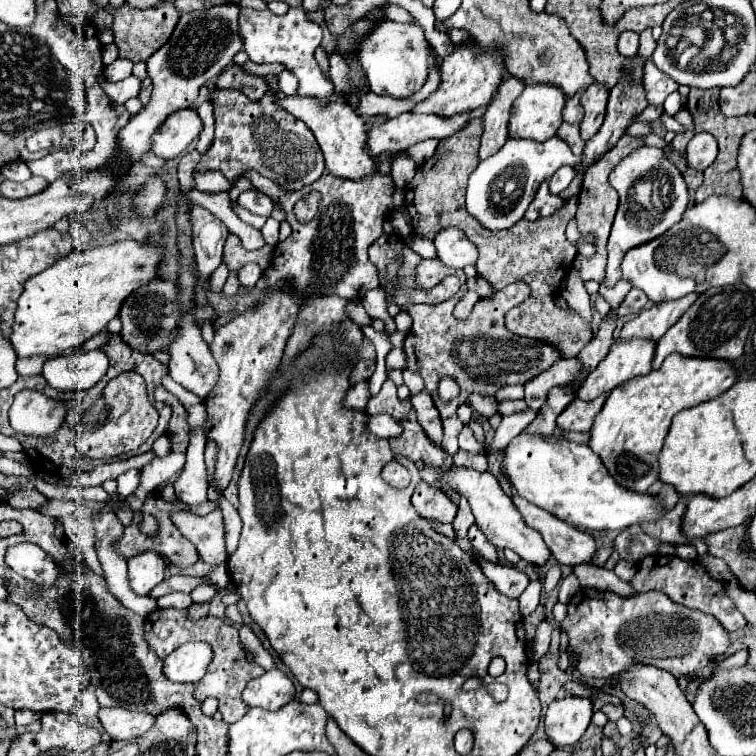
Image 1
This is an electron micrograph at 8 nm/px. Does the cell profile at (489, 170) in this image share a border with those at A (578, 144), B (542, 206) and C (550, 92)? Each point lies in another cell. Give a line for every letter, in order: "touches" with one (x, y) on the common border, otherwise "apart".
A: touches (568, 145)
B: touches (535, 196)
C: touches (531, 139)

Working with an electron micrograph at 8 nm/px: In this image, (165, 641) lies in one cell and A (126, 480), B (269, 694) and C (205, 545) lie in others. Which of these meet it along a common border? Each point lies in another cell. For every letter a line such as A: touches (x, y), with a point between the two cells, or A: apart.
A: apart
B: touches (245, 686)
C: apart

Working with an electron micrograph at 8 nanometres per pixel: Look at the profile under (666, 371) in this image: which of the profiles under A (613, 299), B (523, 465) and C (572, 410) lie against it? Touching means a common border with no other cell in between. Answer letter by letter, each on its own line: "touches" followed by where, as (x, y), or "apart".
A: apart
B: touches (611, 474)
C: touches (599, 412)

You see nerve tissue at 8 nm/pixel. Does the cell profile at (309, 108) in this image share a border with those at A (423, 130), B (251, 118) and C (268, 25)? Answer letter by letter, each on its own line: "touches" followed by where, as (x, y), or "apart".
A: touches (366, 149)
B: touches (296, 117)
C: touches (316, 101)

